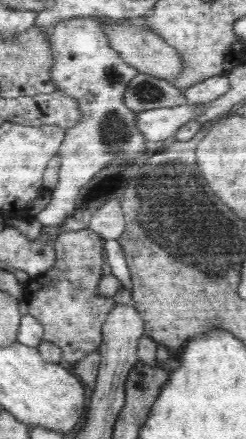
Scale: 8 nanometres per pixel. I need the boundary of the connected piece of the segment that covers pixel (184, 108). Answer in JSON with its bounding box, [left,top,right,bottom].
[136,104,201,141]

